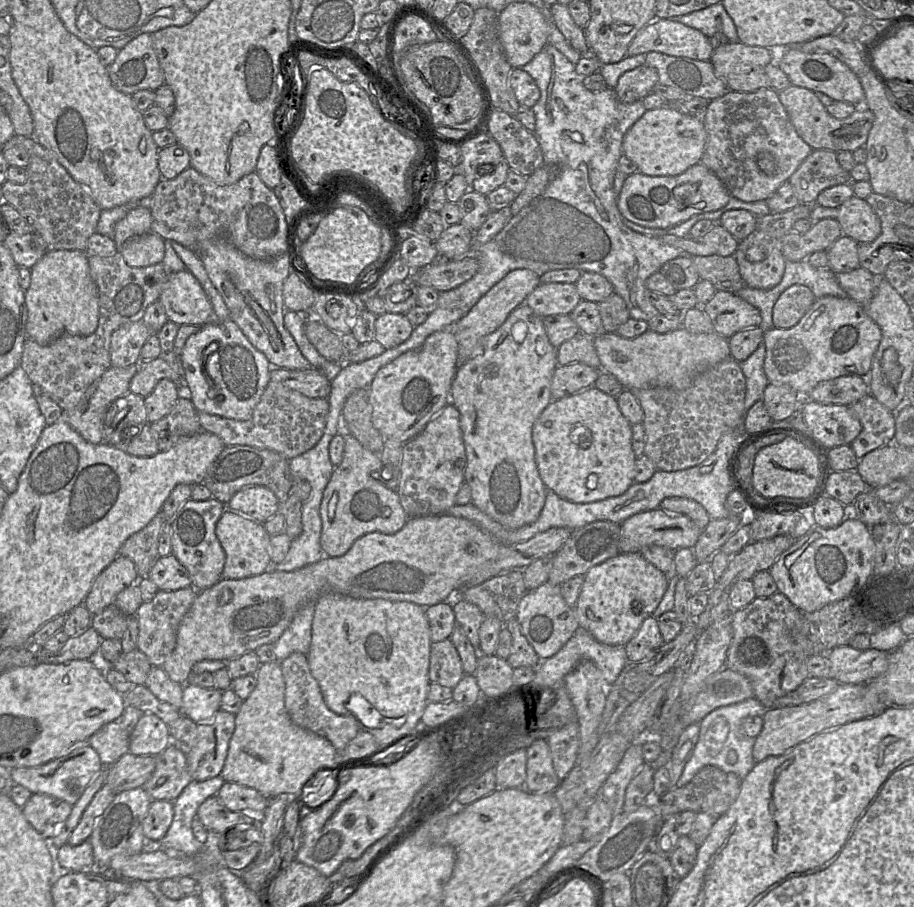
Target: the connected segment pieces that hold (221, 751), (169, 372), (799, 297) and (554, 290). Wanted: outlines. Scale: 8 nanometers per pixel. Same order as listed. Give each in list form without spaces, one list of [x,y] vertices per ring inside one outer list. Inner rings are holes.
[[[223,710],[210,721],[197,724],[196,744],[186,755],[192,780],[204,781],[221,774],[234,730],[235,715]]]
[[[161,357],[140,361],[137,364],[137,372],[130,381],[129,392],[143,398],[147,397],[162,379],[169,379],[176,383],[181,391],[185,391],[185,385],[180,375]]]
[[[804,285],[788,287],[773,307],[772,320],[775,328],[789,329],[795,326],[815,302],[813,292]]]
[[[541,283],[526,298],[525,304],[547,317],[569,315],[581,300],[573,283]]]

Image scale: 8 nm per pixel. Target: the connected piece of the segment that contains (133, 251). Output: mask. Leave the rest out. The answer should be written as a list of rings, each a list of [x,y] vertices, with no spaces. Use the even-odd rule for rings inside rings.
[[[153,232],[134,237],[119,247],[130,267],[147,267],[162,262],[165,254],[164,239]]]

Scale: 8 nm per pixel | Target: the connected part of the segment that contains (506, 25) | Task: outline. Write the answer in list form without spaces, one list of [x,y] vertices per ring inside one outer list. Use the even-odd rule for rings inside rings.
[[[513,2],[499,13],[499,41],[512,68],[529,63],[548,43],[549,34],[548,21],[530,3]]]

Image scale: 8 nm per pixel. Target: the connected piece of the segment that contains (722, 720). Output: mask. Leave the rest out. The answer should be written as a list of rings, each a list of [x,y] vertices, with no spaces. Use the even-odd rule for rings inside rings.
[[[752,697],[736,704],[717,708],[710,712],[700,722],[699,738],[693,755],[686,763],[676,786],[685,786],[703,767],[708,765],[715,766],[726,773],[734,773],[743,780],[757,763],[752,755],[752,749],[756,738],[749,737],[744,732],[742,723],[747,717],[763,717],[767,711],[768,709],[755,697]],[[731,750],[737,753],[737,762],[735,764],[729,764],[727,761],[727,755]]]

